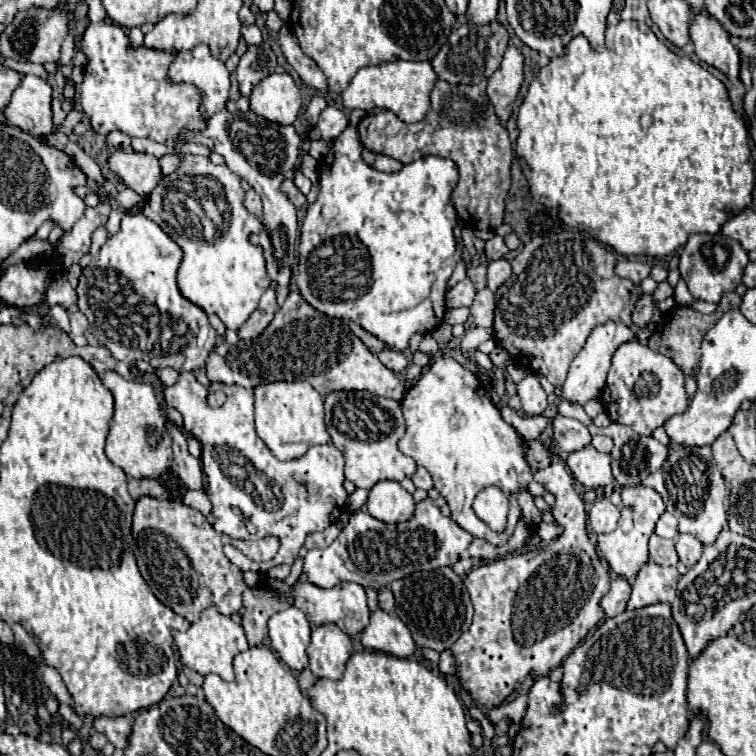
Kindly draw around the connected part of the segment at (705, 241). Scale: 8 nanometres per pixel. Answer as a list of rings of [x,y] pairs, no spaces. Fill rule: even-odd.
[[[697,233],[689,237],[689,241],[681,251],[679,273],[681,273],[681,279],[687,283],[695,301],[719,303],[723,293],[735,291],[735,287],[741,283],[743,269],[747,263],[749,263],[747,251],[737,241],[731,241],[729,237],[723,237],[723,235]]]

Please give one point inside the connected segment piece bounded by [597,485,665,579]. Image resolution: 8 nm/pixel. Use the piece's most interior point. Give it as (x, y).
(625, 549)

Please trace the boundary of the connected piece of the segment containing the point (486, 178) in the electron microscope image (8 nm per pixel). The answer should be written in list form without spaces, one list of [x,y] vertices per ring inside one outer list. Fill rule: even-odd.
[[[439,81],[431,93],[431,109],[423,121],[407,125],[391,111],[367,115],[361,119],[357,131],[361,143],[381,155],[389,155],[403,165],[419,159],[425,153],[449,157],[459,167],[459,185],[453,191],[457,215],[473,229],[495,231],[503,223],[505,197],[511,187],[513,147],[509,133],[495,115],[493,103],[485,93],[487,81],[477,85],[451,85]]]

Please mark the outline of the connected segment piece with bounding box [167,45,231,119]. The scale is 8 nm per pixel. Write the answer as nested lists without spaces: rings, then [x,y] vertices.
[[[197,45],[195,49],[191,49],[187,53],[177,53],[175,61],[169,67],[167,79],[171,83],[195,85],[203,93],[203,97],[201,97],[201,115],[203,115],[203,119],[209,119],[217,111],[225,109],[225,103],[227,103],[227,97],[229,97],[229,87],[231,87],[229,71],[219,59],[211,57],[211,51],[207,49],[207,45]]]

